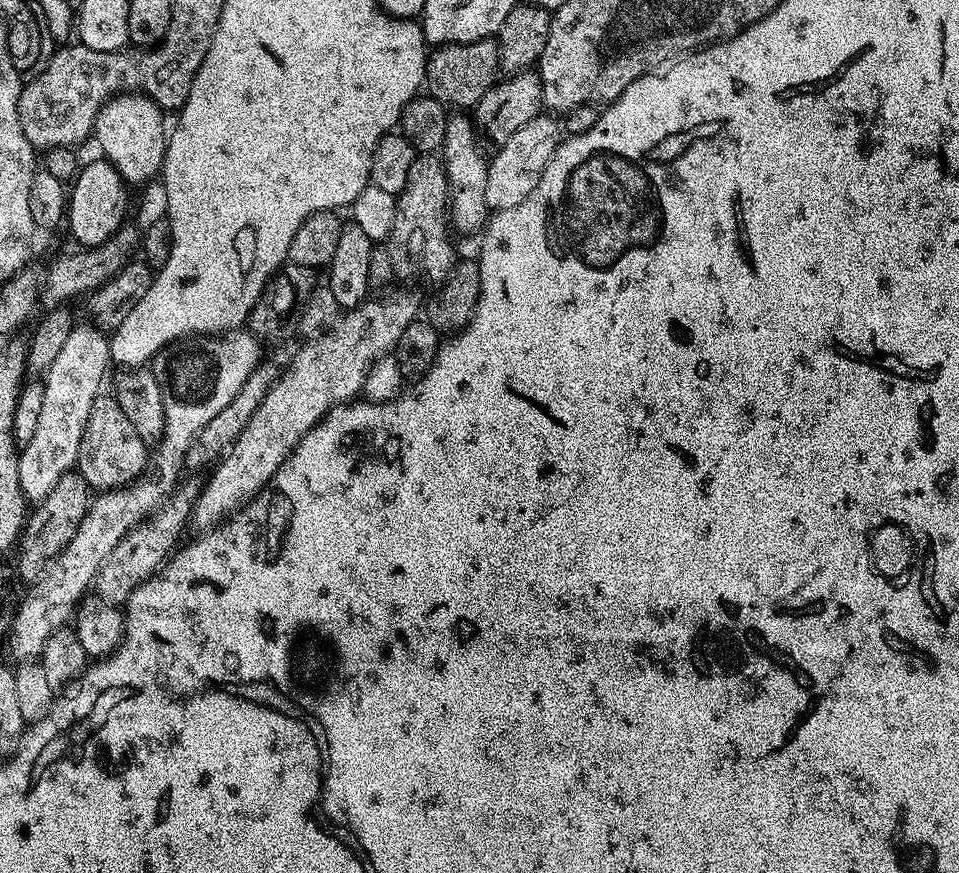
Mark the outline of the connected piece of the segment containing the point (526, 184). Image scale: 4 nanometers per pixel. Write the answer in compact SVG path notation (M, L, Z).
M548 114L535 116L518 134L495 149L496 157L491 157L486 178L486 206L496 212L505 212L518 206L538 186L550 158L561 143L562 132L556 129L553 117Z

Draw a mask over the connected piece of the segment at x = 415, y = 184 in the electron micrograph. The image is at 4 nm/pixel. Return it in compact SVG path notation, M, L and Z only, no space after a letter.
M417 155L416 161L410 166L410 174L406 177L406 186L395 197L396 209L394 222L386 239L386 251L392 263L392 275L397 281L417 280L420 284L439 286L452 275L458 257L448 252L452 248L450 233L450 220L446 215L448 211L448 179L444 174L444 166L439 155Z

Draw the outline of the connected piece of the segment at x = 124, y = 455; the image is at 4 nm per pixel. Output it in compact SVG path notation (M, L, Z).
M97 407L86 422L85 433L82 434L81 448L78 450L76 468L79 479L89 489L120 490L145 475L150 464L150 452L138 434L132 428L117 407Z

